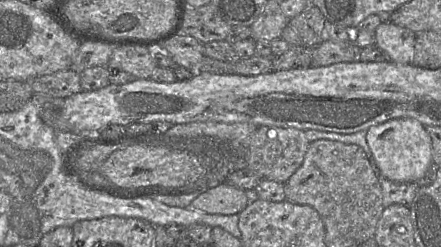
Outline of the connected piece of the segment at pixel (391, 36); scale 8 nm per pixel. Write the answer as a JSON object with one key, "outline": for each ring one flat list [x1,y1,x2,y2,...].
{"outline":[[384,20,375,30,376,46,383,50,389,61,397,64,412,64,416,33]]}

